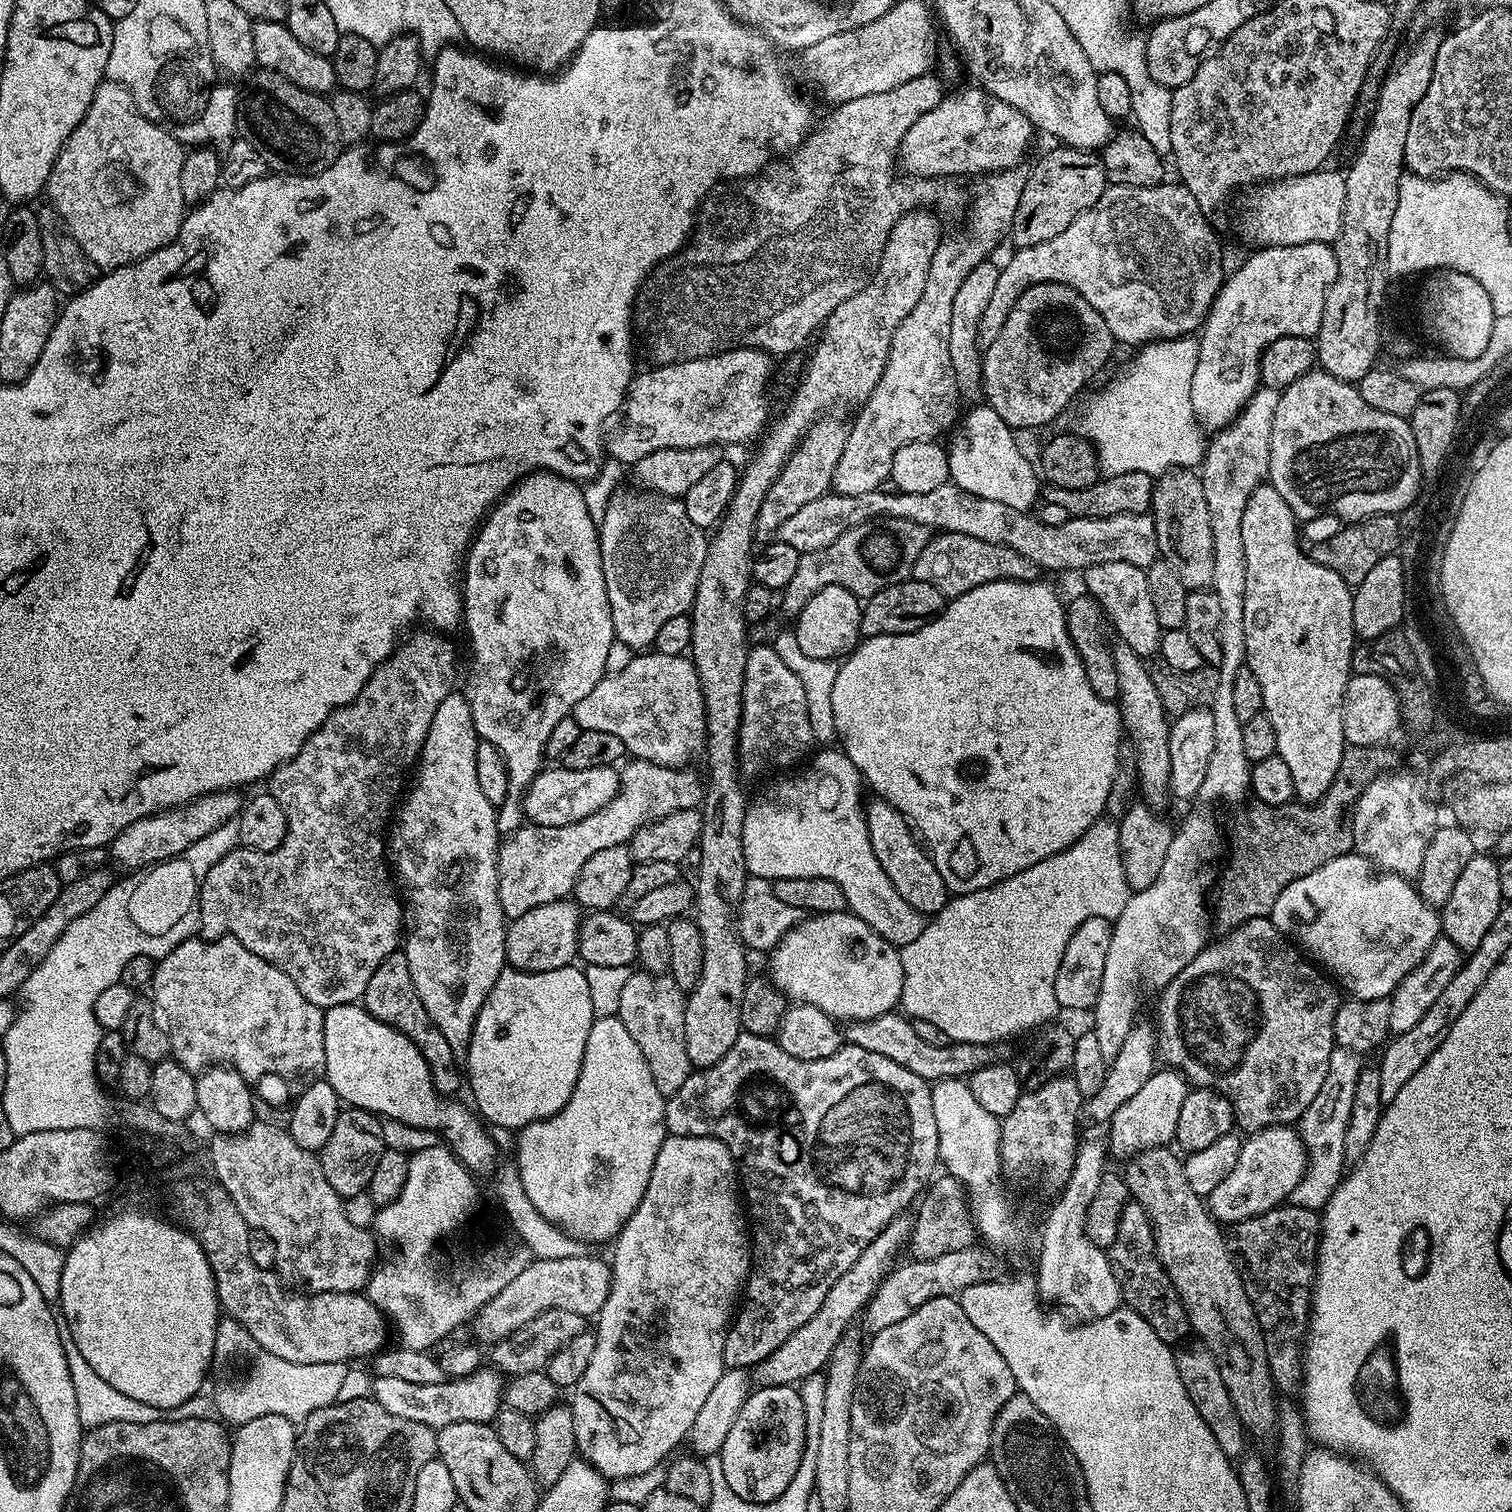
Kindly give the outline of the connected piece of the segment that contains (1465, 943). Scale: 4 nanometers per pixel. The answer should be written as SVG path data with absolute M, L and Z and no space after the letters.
M1475 854L1463 867L1449 900L1440 912L1443 935L1448 936L1450 942L1454 942L1454 946L1460 949L1461 953L1472 952L1478 946L1478 942L1482 942L1486 930L1490 930L1494 918L1498 918L1498 910L1503 903L1502 889L1498 883L1497 861L1482 854Z

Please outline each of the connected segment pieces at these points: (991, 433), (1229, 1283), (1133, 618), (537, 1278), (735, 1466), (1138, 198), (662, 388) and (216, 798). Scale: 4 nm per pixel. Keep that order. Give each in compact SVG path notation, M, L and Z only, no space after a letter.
M987 404L967 409L946 443L951 483L976 497L1005 503L1019 512L1031 511L1039 499L1042 482L1037 467L1023 454L1015 436L1015 431Z
M1171 1147L1142 1150L1131 1157L1122 1169L1122 1175L1128 1187L1129 1197L1146 1210L1154 1230L1156 1253L1174 1286L1178 1290L1178 1298L1188 1315L1188 1327L1193 1333L1200 1335L1199 1343L1210 1350L1214 1362L1218 1362L1218 1370L1222 1374L1222 1382L1226 1390L1230 1390L1230 1402L1234 1402L1234 1410L1244 1424L1245 1433L1256 1440L1273 1439L1278 1426L1278 1389L1272 1383L1272 1368L1268 1364L1264 1331L1260 1328L1260 1318L1244 1289L1234 1252L1228 1249L1224 1241L1225 1229L1212 1217L1208 1205L1194 1190L1190 1190L1190 1182L1186 1182L1184 1161L1172 1153Z
M1098 562L1098 566L1090 566L1083 569L1084 584L1087 595L1093 596L1102 606L1107 623L1111 631L1117 632L1119 643L1130 646L1134 654L1142 658L1155 657L1160 650L1161 626L1158 622L1158 613L1154 610L1154 601L1150 598L1150 582L1145 569L1138 566L1130 566L1130 562Z
M585 1254L578 1258L533 1259L486 1306L482 1306L470 1321L470 1332L481 1345L497 1344L502 1338L514 1334L530 1318L538 1318L546 1310L570 1310L585 1318L595 1317L602 1310L612 1285L612 1265L607 1259L599 1260L596 1256Z
M793 1385L757 1387L749 1391L719 1451L726 1481L735 1488L738 1497L750 1502L768 1503L778 1498L798 1471L805 1438L806 1411L800 1393Z
M1163 182L1154 186L1109 186L1102 198L1078 214L1078 218L1074 218L1058 238L1050 238L1050 242L1042 242L1038 246L1016 248L1013 256L1002 264L998 286L994 286L990 303L986 310L982 310L982 322L978 322L977 344L981 349L992 345L1002 326L1006 326L1006 318L1020 293L1035 284L1065 284L1078 290L1078 294L1082 294L1082 298L1086 298L1086 302L1106 318L1110 334L1121 345L1144 346L1149 342L1195 333L1203 325L1216 293L1226 279L1224 260L1220 257L1220 240L1212 224L1213 221L1202 214L1194 194L1179 182Z
M731 348L725 352L720 352L717 356L707 356L706 358L694 358L686 362L677 364L661 364L653 367L653 372L641 371L633 379L628 387L628 394L624 397L622 405L622 416L624 414L624 425L616 433L609 435L606 440L606 452L609 457L628 466L635 466L639 460L646 458L646 454L654 454L654 450L663 448L706 448L709 446L721 446L720 444L744 444L751 436L759 437L765 431L766 423L764 419L768 416L768 379L772 376L773 357L769 353L759 348Z
M236 790L227 792L208 792L205 796L200 796L190 804L185 804L179 808L169 808L166 812L158 812L154 816L138 818L138 822L130 822L122 834L118 834L112 839L110 845L110 856L114 861L117 869L127 870L129 873L139 872L141 868L150 868L154 864L160 864L164 860L173 860L174 857L180 856L198 838L206 838L214 830L218 830L226 821L237 819L242 807L241 793Z

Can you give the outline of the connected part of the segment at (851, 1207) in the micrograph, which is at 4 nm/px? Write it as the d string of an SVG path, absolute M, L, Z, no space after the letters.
M741 1031L740 1036L726 1050L726 1058L714 1062L709 1068L698 1068L682 1082L682 1090L667 1097L664 1106L664 1127L670 1136L709 1136L718 1138L730 1150L736 1160L738 1180L742 1185L742 1196L746 1201L746 1212L750 1217L750 1267L748 1279L742 1289L742 1299L738 1311L726 1334L724 1343L724 1366L729 1368L755 1369L762 1363L790 1334L802 1327L814 1313L826 1302L826 1294L830 1294L834 1282L858 1262L858 1254L878 1238L878 1234L898 1213L905 1211L923 1193L933 1179L940 1158L940 1135L938 1122L934 1122L934 1102L932 1101L932 1084L918 1078L918 1074L906 1070L906 1066L898 1066L898 1062L890 1062L890 1058L882 1058L882 1054L874 1054L870 1050L862 1050L862 1046L845 1043L830 1058L803 1060L790 1058L786 1050L782 1050L775 1039L766 1036L755 1036Z

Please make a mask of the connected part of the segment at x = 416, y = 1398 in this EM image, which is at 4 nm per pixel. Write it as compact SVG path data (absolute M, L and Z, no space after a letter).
M481 1366L474 1374L457 1380L445 1379L434 1386L418 1386L402 1378L373 1379L371 1399L377 1400L382 1410L398 1414L398 1418L410 1418L410 1422L422 1422L434 1429L442 1429L454 1422L478 1422L492 1424L502 1407L505 1377L491 1366Z

